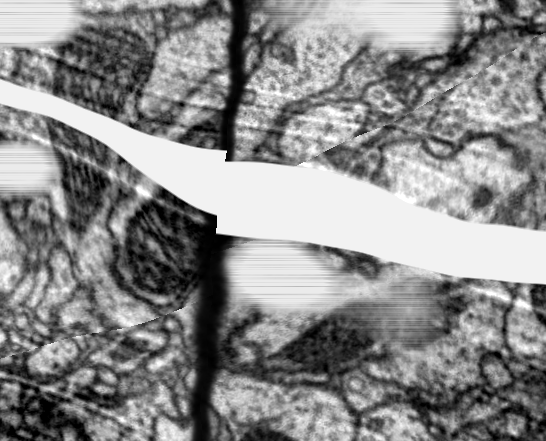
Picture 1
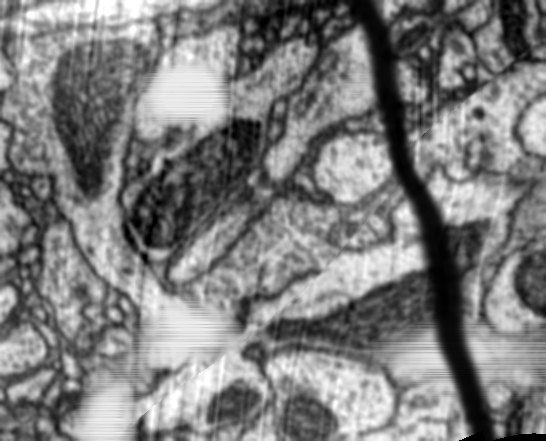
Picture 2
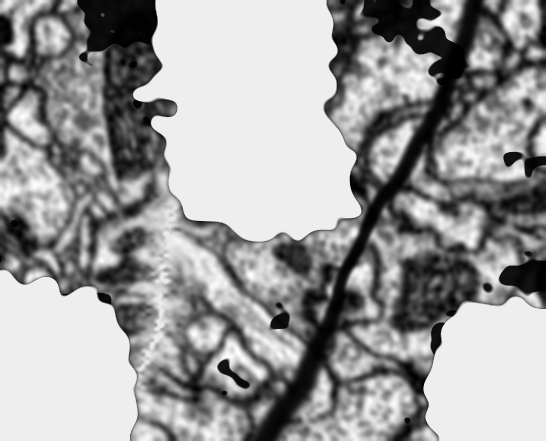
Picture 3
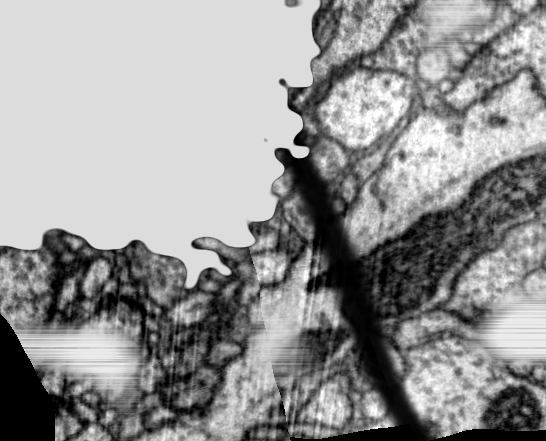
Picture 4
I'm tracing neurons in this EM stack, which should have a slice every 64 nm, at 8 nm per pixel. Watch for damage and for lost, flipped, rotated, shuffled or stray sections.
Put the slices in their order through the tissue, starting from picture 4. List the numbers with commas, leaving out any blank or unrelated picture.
4, 2, 1, 3

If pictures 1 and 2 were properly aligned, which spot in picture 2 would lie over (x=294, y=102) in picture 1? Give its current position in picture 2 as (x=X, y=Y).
(x=336, y=125)

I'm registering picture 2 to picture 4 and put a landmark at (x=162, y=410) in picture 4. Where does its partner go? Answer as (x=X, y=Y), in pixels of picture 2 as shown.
(x=62, y=433)

